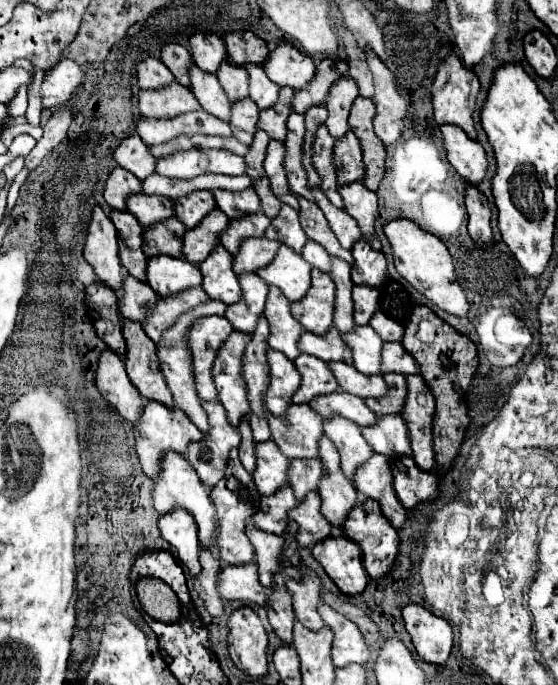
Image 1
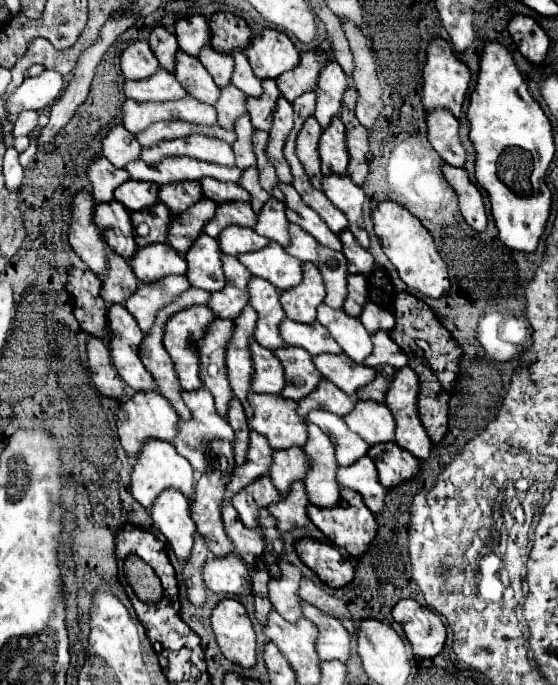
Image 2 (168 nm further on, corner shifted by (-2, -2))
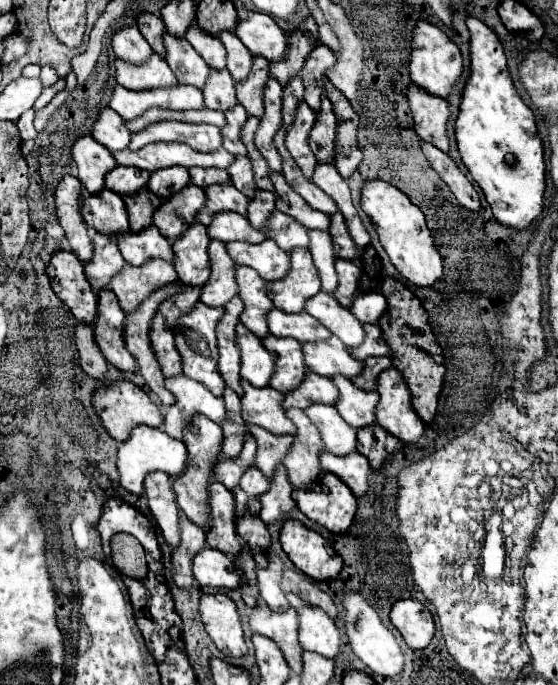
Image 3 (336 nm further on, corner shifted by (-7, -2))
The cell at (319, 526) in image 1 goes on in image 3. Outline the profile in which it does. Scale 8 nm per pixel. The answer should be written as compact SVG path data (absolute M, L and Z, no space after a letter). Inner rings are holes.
M280 465L276 469L276 477L270 481L270 491L260 497L260 503L262 503L260 517L264 523L270 525L274 521L280 521L286 513L296 509L292 491L294 491L294 487L290 487L288 471L286 471L286 467Z

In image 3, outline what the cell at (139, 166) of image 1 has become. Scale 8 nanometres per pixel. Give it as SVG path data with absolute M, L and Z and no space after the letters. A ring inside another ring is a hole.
M108 107L102 109L102 113L98 115L98 121L92 129L92 137L104 145L110 153L118 153L118 151L124 151L128 149L128 143L130 143L130 131L126 129L122 117L114 111L110 111Z

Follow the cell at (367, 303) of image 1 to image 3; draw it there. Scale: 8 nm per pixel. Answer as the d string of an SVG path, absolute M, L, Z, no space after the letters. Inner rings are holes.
M336 259L336 271L338 271L338 287L334 291L334 297L338 299L338 303L342 307L350 307L354 297L356 297L356 289L358 289L358 281L360 281L360 269L344 259Z

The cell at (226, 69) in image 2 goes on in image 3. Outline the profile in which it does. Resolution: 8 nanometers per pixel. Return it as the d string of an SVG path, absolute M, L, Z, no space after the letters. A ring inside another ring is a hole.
M198 25L190 27L186 33L186 41L200 53L200 57L216 71L226 69L226 49L218 37L208 35Z

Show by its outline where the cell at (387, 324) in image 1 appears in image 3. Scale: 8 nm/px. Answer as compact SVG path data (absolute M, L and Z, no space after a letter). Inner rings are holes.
M364 293L354 299L350 311L362 323L378 323L380 315L386 313L386 299L380 293Z

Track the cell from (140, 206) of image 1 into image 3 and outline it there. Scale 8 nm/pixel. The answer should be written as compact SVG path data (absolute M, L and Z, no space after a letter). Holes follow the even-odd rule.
M120 165L106 175L106 187L122 197L130 197L144 189L148 185L148 179L150 179L148 171Z

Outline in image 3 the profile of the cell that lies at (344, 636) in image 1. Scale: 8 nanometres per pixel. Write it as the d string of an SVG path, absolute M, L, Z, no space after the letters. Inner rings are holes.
M286 595L290 605L300 615L300 643L306 651L334 659L340 653L340 631L336 623L320 609L304 603L298 595Z

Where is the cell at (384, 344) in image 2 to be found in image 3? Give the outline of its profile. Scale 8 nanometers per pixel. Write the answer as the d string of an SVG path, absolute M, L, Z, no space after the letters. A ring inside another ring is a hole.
M364 325L364 329L366 329L364 343L356 349L348 349L350 355L354 355L354 359L358 359L358 361L364 361L368 357L382 357L382 355L390 357L392 353L390 353L390 349L386 347L386 341L380 335L382 333L380 327L378 325Z

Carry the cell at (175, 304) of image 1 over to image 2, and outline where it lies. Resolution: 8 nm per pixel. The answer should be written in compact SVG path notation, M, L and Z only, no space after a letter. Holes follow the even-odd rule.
M167 275L153 283L139 281L137 291L129 299L125 299L123 305L137 319L141 331L147 333L149 327L153 325L157 311L165 303L171 303L185 289L189 289L189 283L183 275Z

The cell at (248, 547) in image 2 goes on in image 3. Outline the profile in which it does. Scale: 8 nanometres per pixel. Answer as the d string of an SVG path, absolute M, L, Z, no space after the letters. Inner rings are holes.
M218 481L210 485L210 507L212 507L212 517L214 517L214 527L206 535L206 541L222 553L240 555L242 541L240 541L238 529L234 527L234 519L236 519L234 497Z

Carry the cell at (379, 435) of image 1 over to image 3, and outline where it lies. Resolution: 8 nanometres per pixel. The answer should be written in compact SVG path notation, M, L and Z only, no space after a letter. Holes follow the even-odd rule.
M334 377L332 381L340 389L340 399L336 403L336 409L344 417L344 421L356 429L374 425L378 393L362 391L362 389L354 387L354 383L350 379L344 379L344 377Z

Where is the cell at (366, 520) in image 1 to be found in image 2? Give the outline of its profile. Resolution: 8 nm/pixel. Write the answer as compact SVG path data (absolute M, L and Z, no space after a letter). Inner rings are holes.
M341 487L341 499L335 507L329 509L321 509L321 507L309 507L309 519L315 523L315 527L329 537L337 547L345 549L349 555L357 557L365 551L365 547L369 547L369 543L373 541L373 535L377 531L377 523L373 513L365 507L365 503L361 503L361 495L357 495L357 491L351 491L347 487Z

